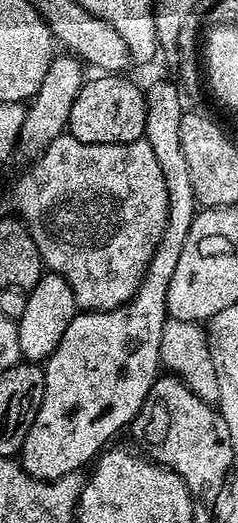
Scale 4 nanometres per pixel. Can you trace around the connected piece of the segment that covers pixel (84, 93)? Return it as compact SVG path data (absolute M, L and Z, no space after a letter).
M105 74L93 77L82 85L79 96L75 96L75 104L71 104L67 133L75 136L75 140L83 140L87 144L127 144L142 141L147 124L145 90L128 82L125 76Z

